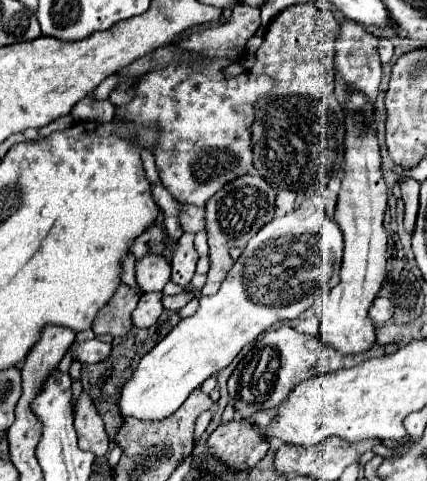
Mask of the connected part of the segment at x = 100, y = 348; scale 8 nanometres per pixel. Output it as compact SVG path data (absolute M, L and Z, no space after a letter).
M92 339L92 341L86 341L82 345L72 345L70 349L74 351L74 357L82 363L100 363L110 355L112 345L102 343L98 339Z

